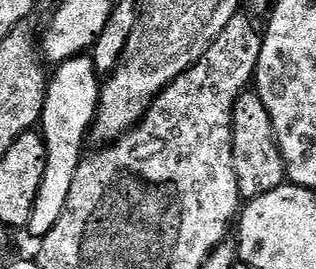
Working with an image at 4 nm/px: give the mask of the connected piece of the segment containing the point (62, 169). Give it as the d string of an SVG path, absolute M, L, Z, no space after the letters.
M80 55L62 62L59 69L50 74L47 82L47 94L45 95L45 107L43 108L43 119L41 132L45 139L47 148L47 166L45 167L45 179L41 179L41 191L37 191L37 199L33 203L33 219L29 219L26 227L28 234L32 233L35 239L43 238L46 233L61 219L61 211L65 211L65 199L69 199L69 187L73 184L73 175L77 175L79 162L85 156L83 140L88 140L91 124L95 122L95 112L99 106L99 91L101 88L100 74L95 72L95 64L90 56Z

